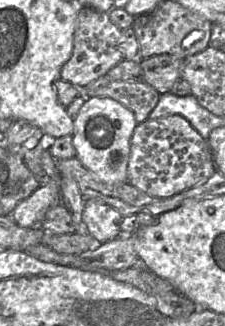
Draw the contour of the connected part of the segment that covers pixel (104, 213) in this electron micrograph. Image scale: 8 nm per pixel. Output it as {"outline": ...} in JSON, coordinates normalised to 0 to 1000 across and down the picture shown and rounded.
{"outline":[[[378,607],[364,656],[396,718],[444,745],[520,730],[542,712],[547,663],[498,632],[422,607]]]}

